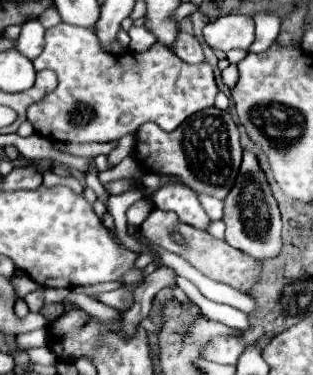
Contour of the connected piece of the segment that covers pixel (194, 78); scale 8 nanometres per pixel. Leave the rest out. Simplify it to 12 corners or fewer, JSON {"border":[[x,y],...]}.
{"border":[[59,23],[35,69],[27,109],[37,135],[107,143],[213,107],[209,63],[161,43],[107,55]]}

